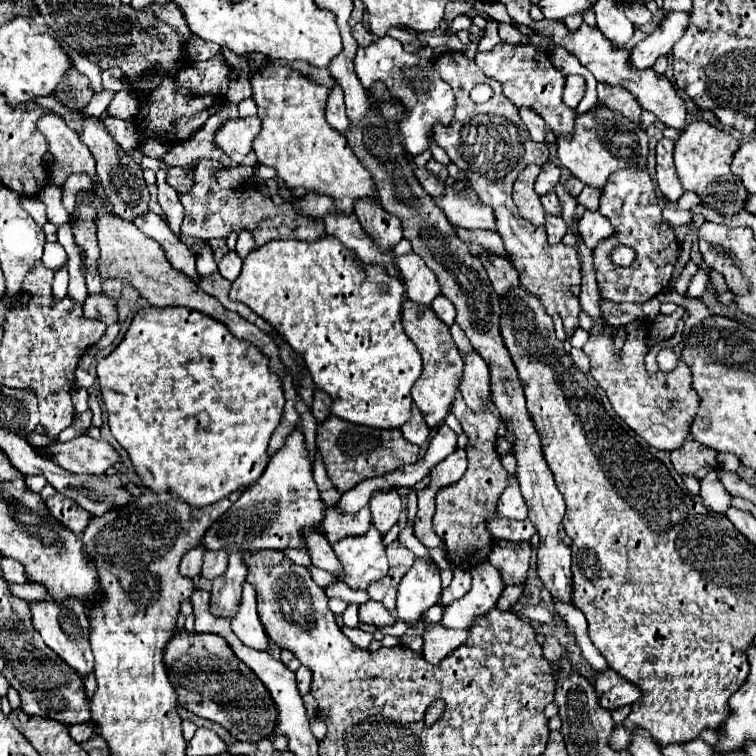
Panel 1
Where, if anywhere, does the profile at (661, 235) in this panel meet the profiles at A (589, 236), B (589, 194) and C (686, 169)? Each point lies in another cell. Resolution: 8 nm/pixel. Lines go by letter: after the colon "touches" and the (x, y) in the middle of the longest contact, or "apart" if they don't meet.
A: touches (610, 224)
B: touches (599, 199)
C: apart

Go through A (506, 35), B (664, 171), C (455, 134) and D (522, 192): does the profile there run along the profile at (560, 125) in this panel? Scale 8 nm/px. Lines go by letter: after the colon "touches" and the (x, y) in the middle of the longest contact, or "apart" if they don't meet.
A: touches (515, 44)
B: apart
C: touches (495, 80)
D: apart

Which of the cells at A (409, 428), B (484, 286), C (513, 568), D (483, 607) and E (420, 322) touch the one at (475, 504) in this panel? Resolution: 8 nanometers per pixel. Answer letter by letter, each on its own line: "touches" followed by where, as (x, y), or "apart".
A: apart
B: touches (498, 410)
C: touches (491, 550)
D: touches (478, 565)
E: touches (453, 400)

